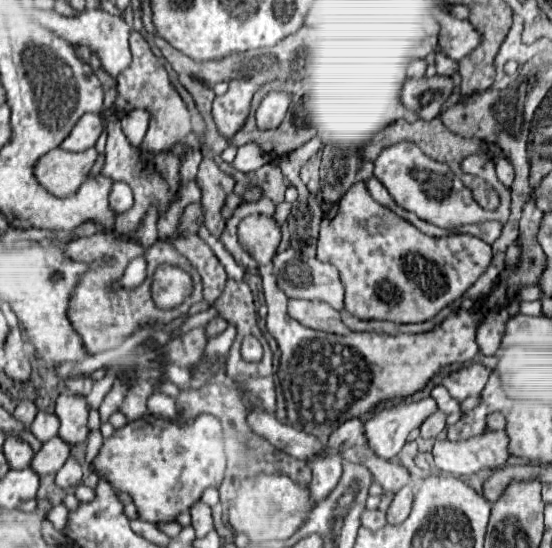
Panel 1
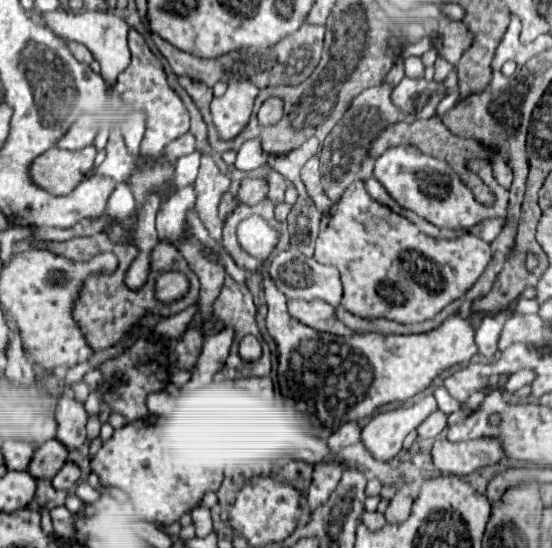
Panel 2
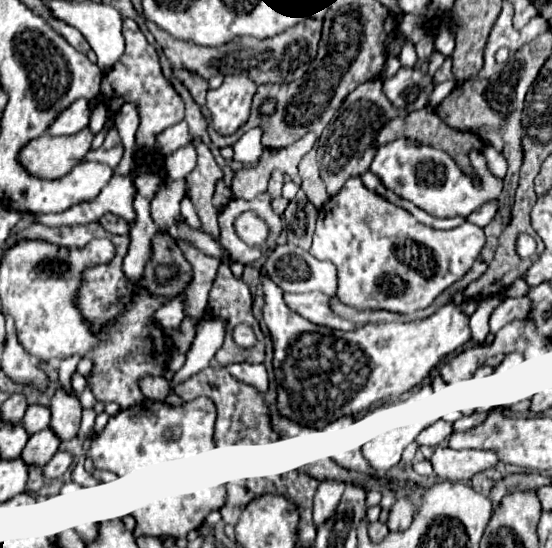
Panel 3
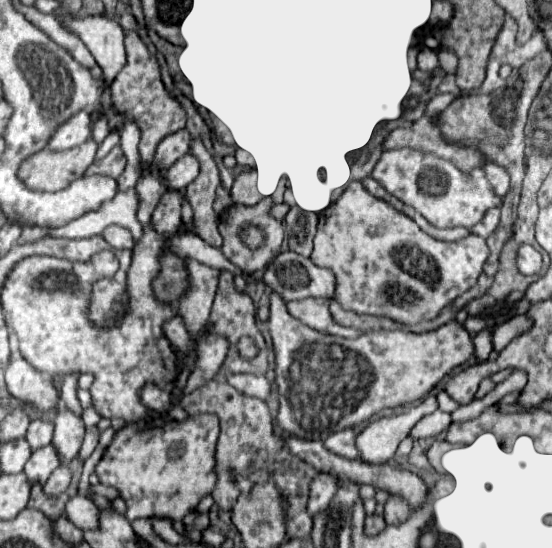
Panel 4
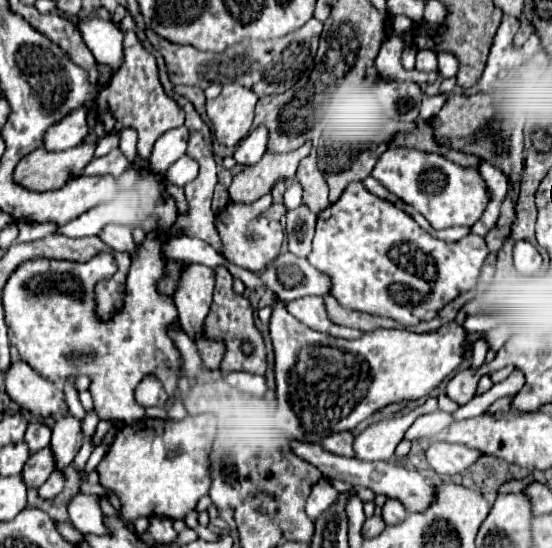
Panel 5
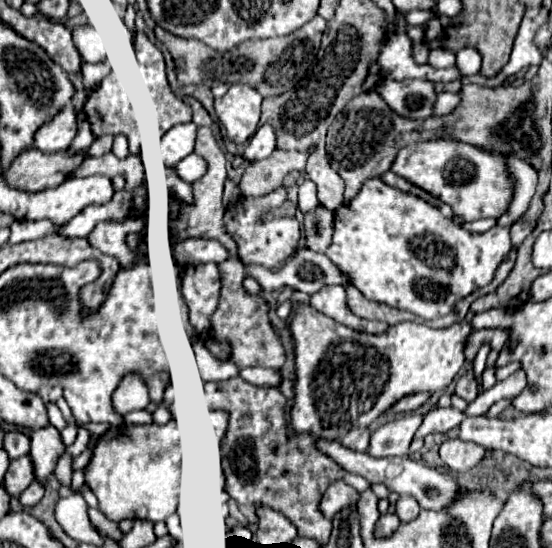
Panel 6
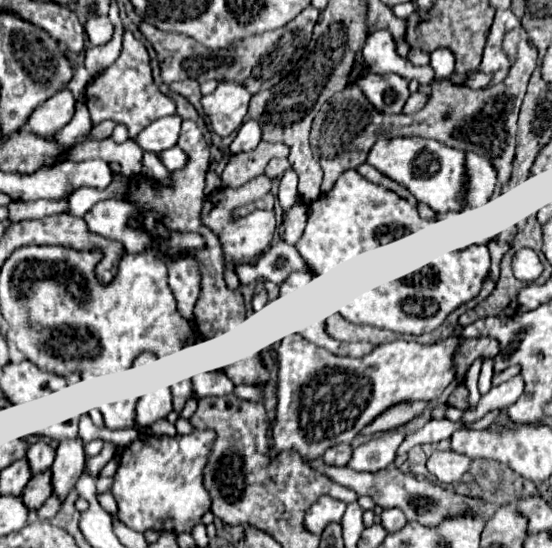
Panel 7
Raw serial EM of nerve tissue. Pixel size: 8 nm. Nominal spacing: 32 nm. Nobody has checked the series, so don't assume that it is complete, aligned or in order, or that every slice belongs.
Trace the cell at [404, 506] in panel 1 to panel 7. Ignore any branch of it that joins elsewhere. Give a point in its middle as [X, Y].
[393, 521]

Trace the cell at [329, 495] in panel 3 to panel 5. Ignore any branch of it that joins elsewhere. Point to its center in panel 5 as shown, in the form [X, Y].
[323, 496]

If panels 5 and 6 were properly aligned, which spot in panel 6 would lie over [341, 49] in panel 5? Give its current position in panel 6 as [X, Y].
[344, 48]

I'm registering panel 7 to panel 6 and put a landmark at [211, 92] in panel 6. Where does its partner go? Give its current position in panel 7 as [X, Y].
[199, 88]

